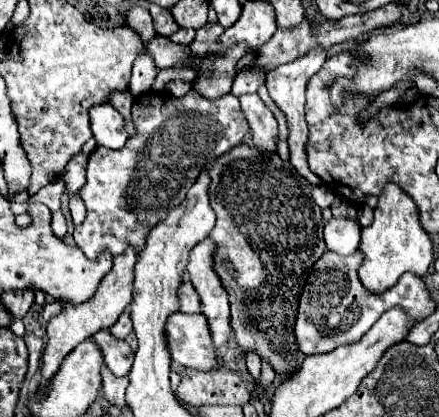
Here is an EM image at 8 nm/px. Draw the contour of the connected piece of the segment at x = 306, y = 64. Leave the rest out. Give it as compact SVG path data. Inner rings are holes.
M314 47L310 49L304 57L300 57L300 61L292 61L292 63L286 63L286 65L280 65L276 67L274 71L266 73L266 89L272 97L272 101L284 111L286 119L288 119L288 147L290 147L290 161L292 165L298 169L298 173L302 177L306 177L314 187L318 187L322 181L318 175L314 175L310 169L308 169L308 161L306 161L306 145L308 145L308 125L306 125L306 119L304 119L304 103L306 103L306 83L310 81L310 77L320 71L320 67L324 65L326 61L326 49L324 47Z

